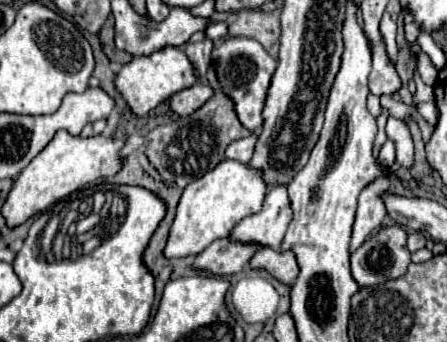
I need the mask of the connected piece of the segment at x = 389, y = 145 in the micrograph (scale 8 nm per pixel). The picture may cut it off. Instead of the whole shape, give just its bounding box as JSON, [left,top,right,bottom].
[378,139,394,167]

